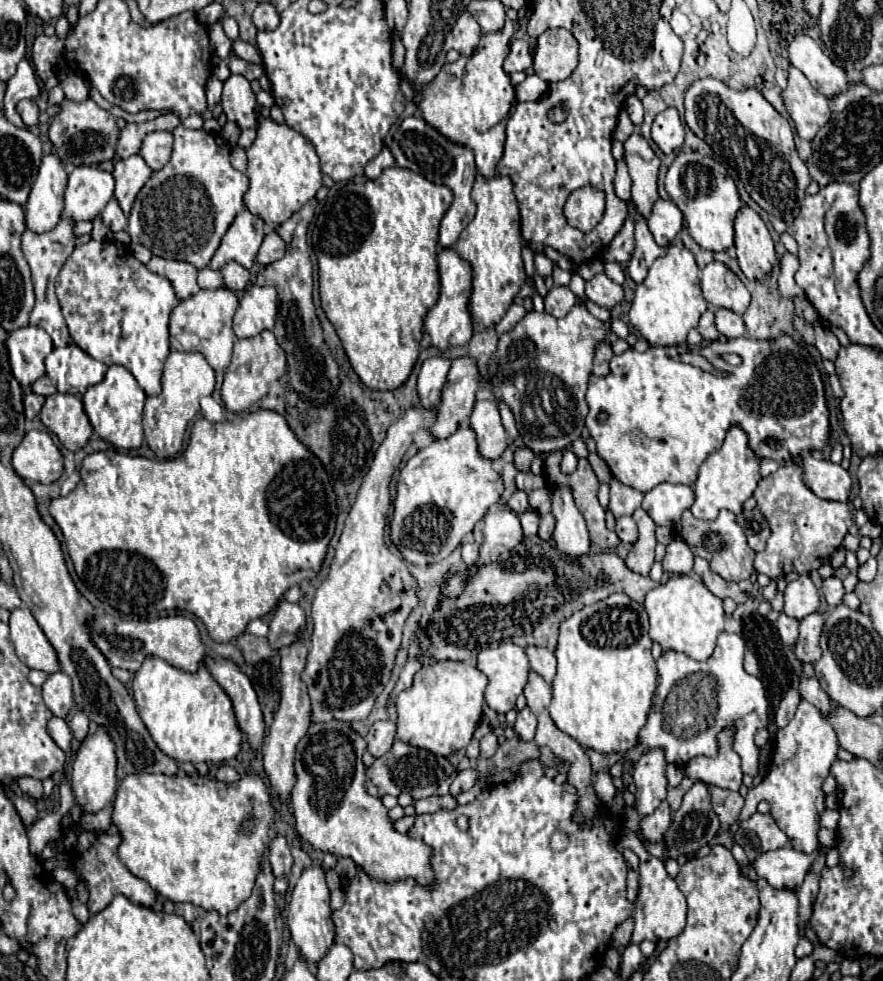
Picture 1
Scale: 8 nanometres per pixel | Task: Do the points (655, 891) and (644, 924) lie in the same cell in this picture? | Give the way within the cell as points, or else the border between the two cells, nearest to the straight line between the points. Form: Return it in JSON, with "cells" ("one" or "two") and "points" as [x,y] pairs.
{"cells":"one","points":[[661,906]]}

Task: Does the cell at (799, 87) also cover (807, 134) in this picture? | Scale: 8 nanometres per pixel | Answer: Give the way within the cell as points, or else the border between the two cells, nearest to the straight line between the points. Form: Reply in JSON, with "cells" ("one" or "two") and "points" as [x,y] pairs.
{"cells":"one","points":[[800,111]]}

